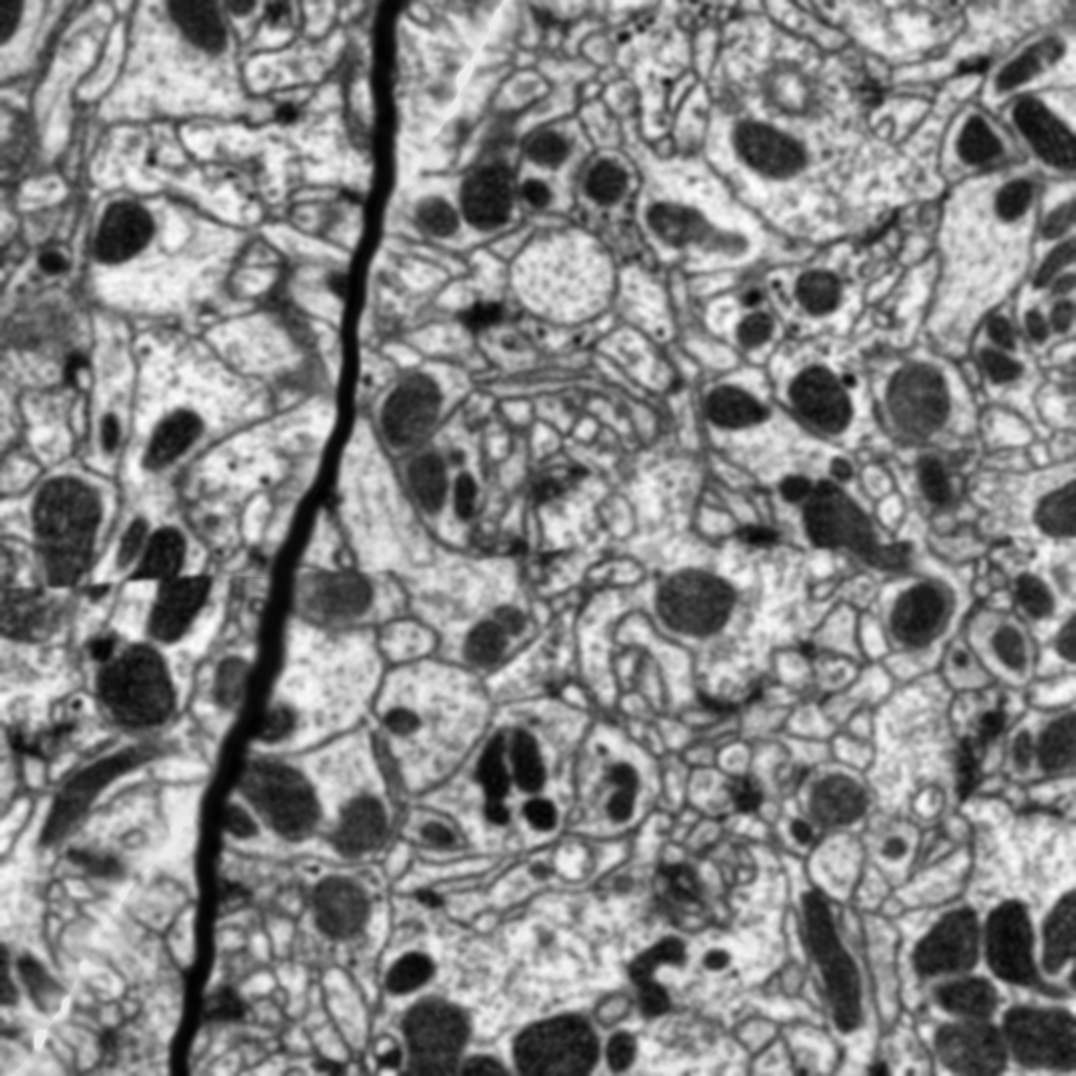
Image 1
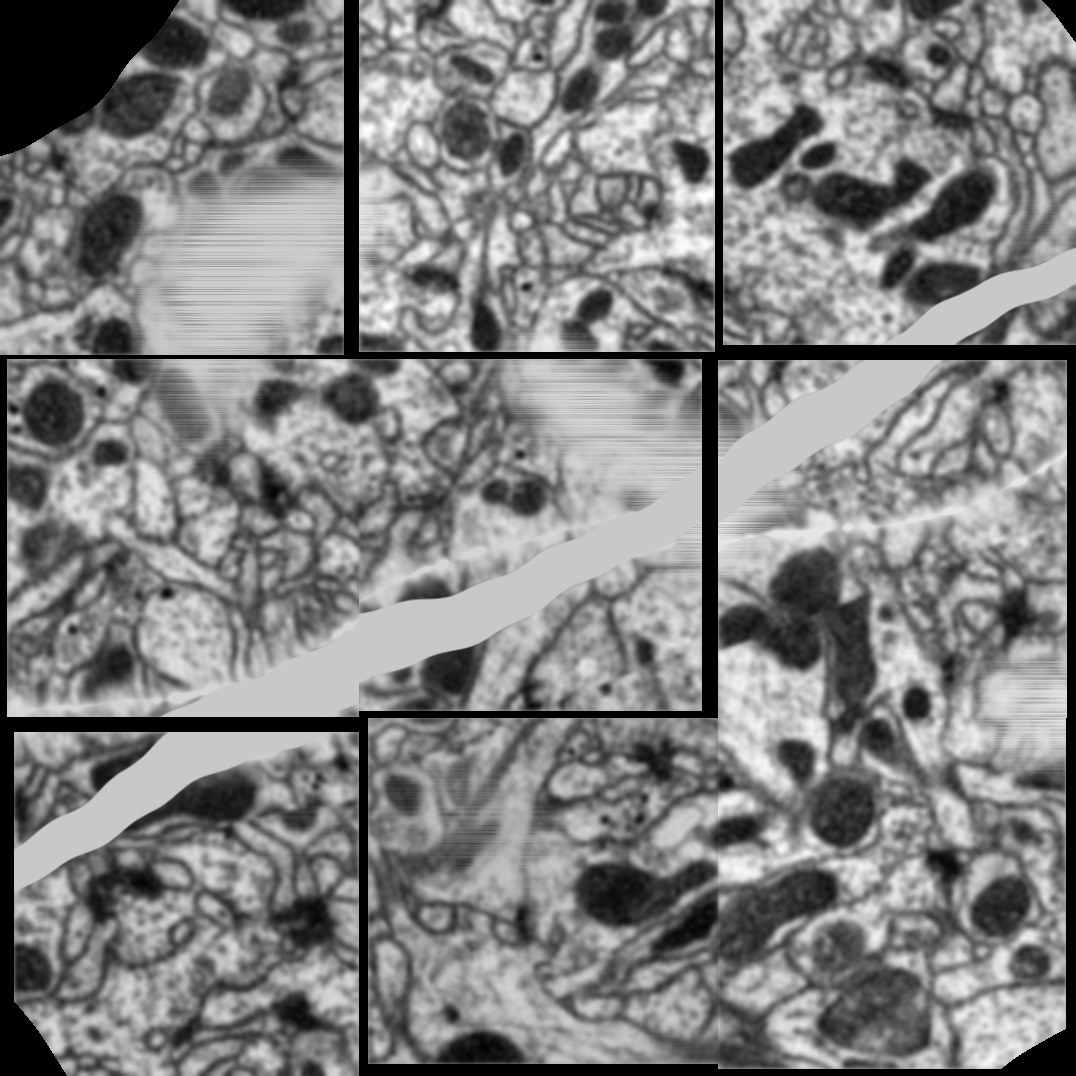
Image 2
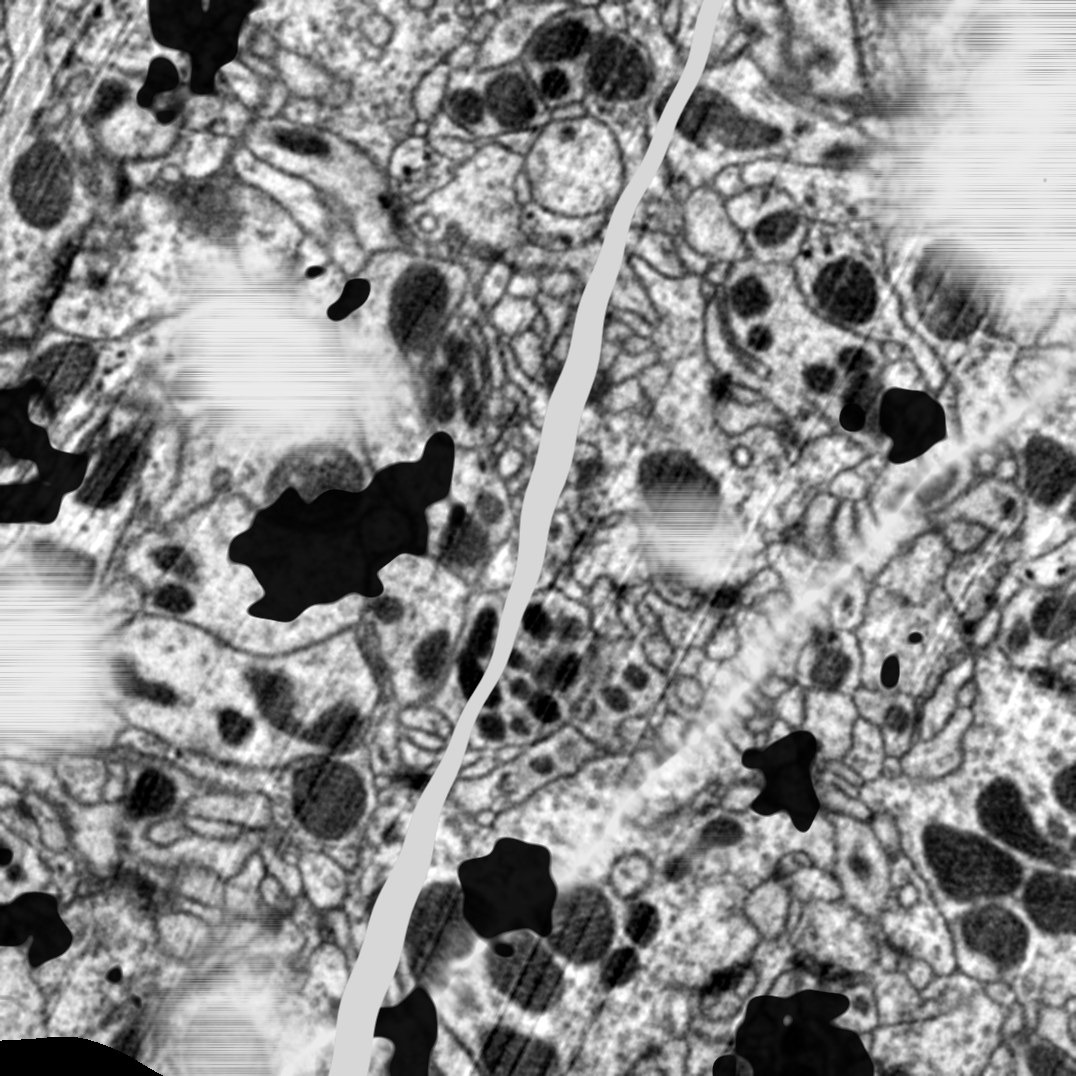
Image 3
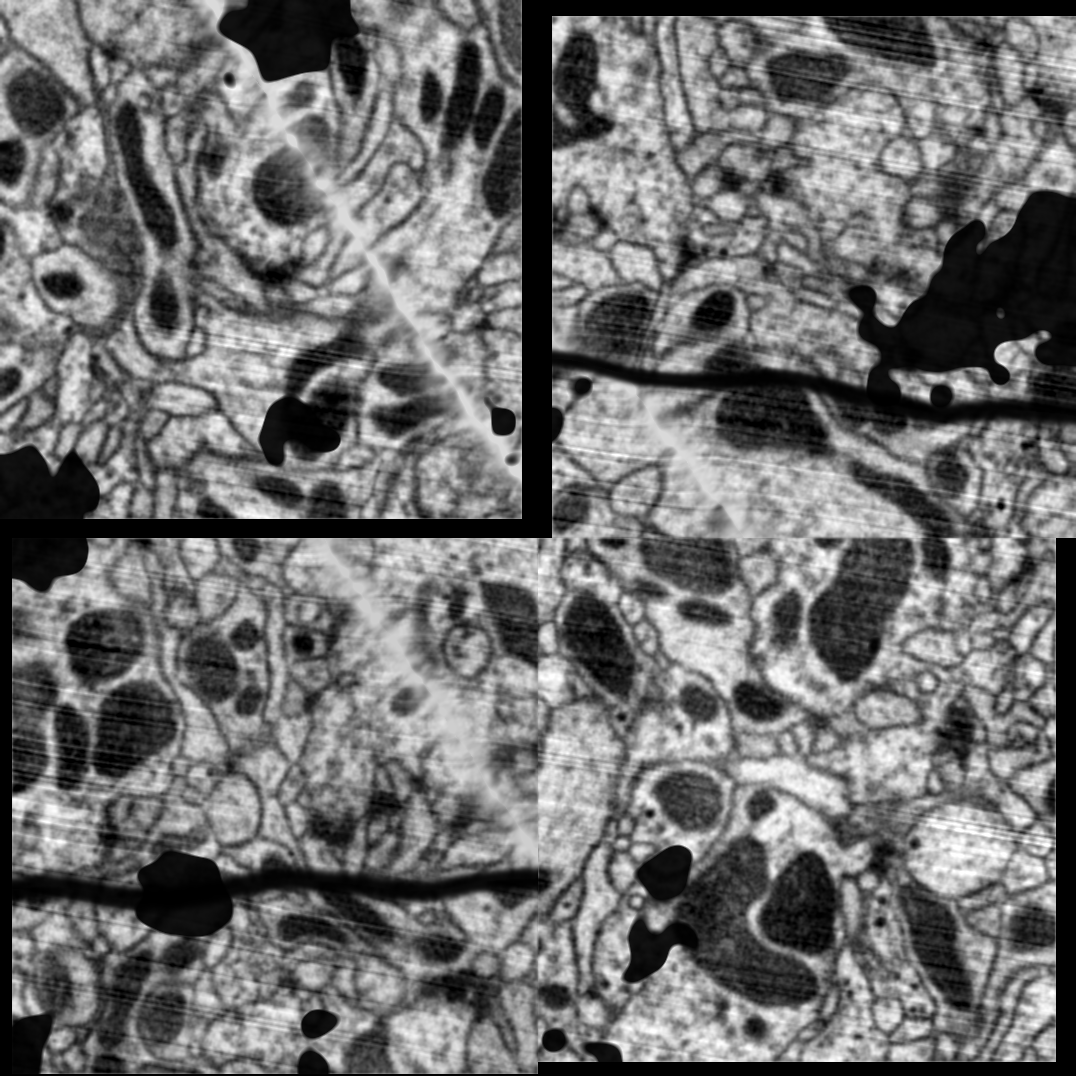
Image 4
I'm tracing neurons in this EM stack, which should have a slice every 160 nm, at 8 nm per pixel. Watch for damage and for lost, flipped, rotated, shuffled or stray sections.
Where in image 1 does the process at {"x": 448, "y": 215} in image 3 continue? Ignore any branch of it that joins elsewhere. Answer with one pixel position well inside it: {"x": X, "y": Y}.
{"x": 473, "y": 299}

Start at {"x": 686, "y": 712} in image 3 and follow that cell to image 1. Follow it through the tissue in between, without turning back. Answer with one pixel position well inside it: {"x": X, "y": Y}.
{"x": 714, "y": 795}

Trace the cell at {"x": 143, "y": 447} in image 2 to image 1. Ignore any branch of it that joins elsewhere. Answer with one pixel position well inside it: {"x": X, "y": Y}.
{"x": 713, "y": 354}

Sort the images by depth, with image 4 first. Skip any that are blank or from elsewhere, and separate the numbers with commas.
4, 2, 1, 3

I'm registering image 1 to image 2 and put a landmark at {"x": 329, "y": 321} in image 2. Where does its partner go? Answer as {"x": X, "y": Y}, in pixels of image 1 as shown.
{"x": 755, "y": 591}

